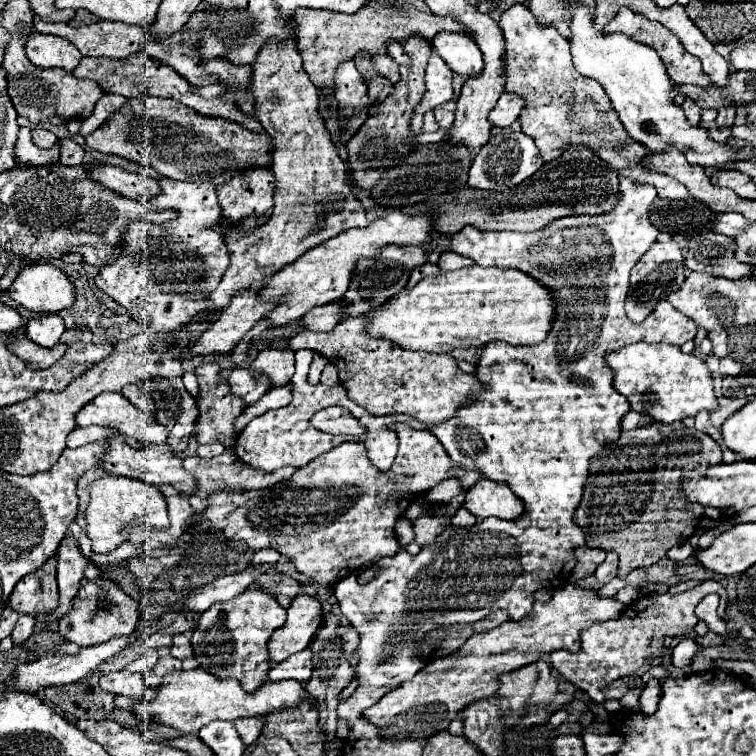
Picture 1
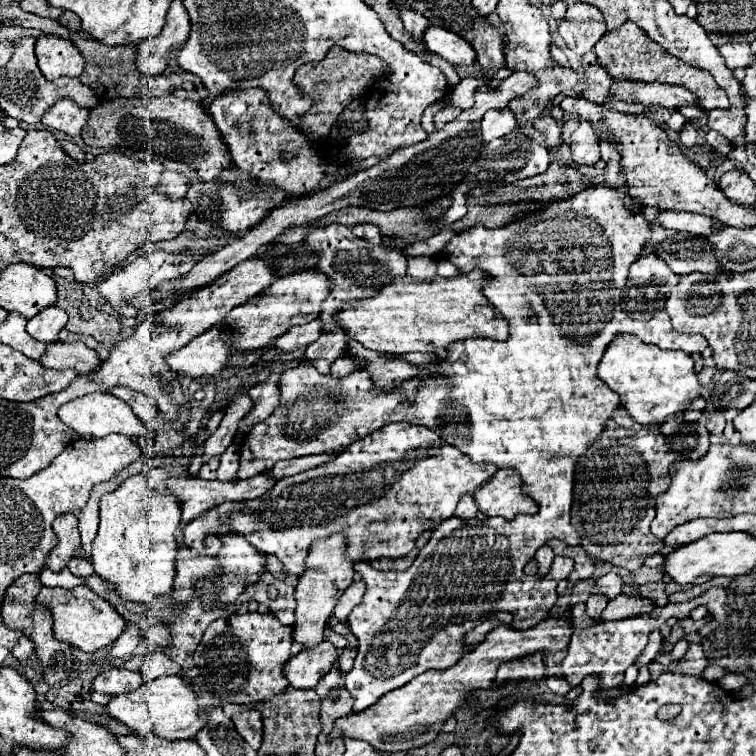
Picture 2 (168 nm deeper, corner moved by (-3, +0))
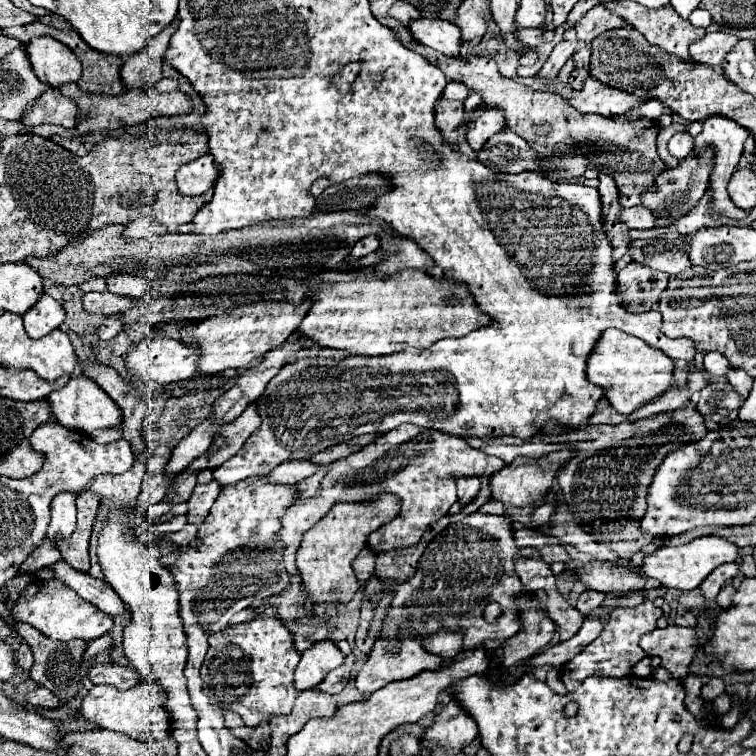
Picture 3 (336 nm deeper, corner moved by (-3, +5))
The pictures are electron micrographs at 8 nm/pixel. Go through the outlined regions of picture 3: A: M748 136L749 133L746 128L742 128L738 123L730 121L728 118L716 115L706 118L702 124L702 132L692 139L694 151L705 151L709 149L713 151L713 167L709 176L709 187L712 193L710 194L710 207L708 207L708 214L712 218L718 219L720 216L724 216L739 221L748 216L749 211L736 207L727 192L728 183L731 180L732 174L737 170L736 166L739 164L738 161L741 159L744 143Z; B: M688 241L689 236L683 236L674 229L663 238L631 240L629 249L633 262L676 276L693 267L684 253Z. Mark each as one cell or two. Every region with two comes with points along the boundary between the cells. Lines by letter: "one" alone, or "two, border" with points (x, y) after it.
A: one
B: one

